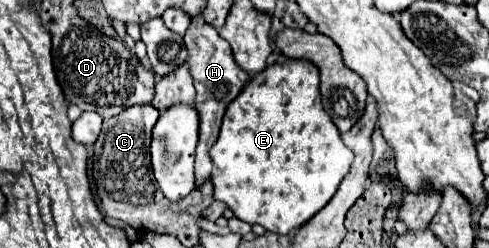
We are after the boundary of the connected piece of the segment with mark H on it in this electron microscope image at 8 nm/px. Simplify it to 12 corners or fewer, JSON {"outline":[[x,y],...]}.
{"outline":[[212,25],[184,35],[200,117],[196,189],[210,179],[208,151],[224,111],[250,77]]}

